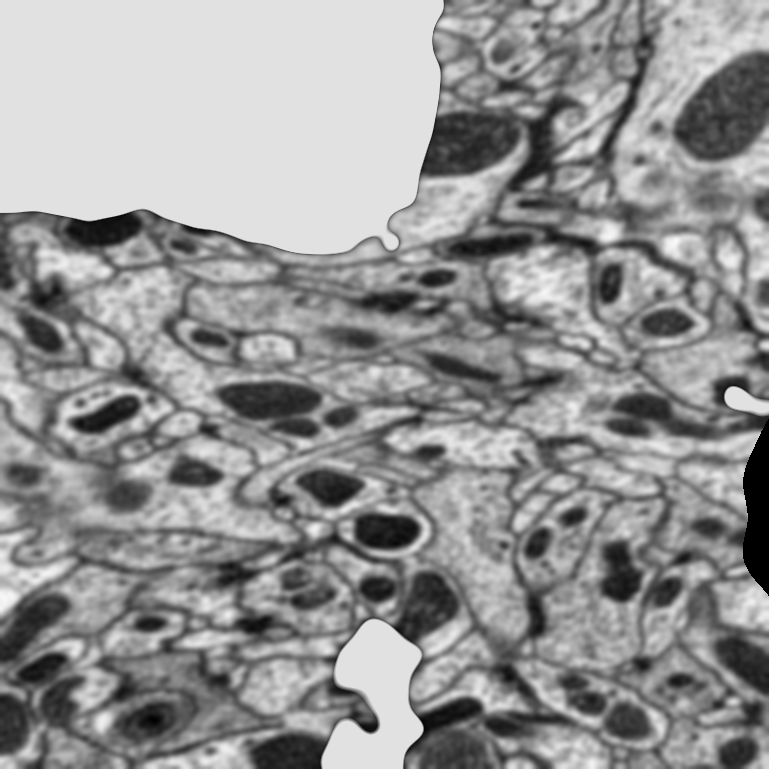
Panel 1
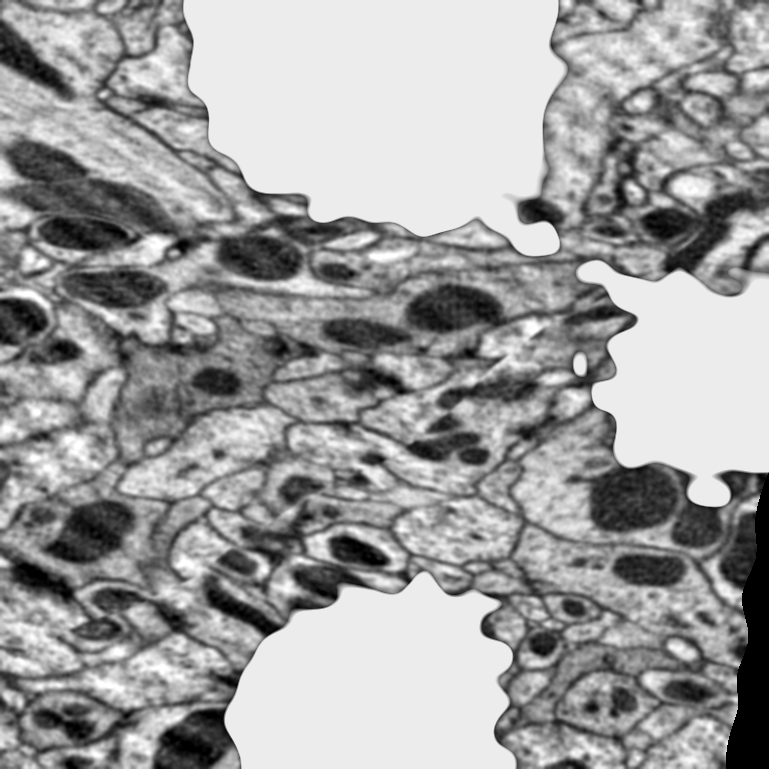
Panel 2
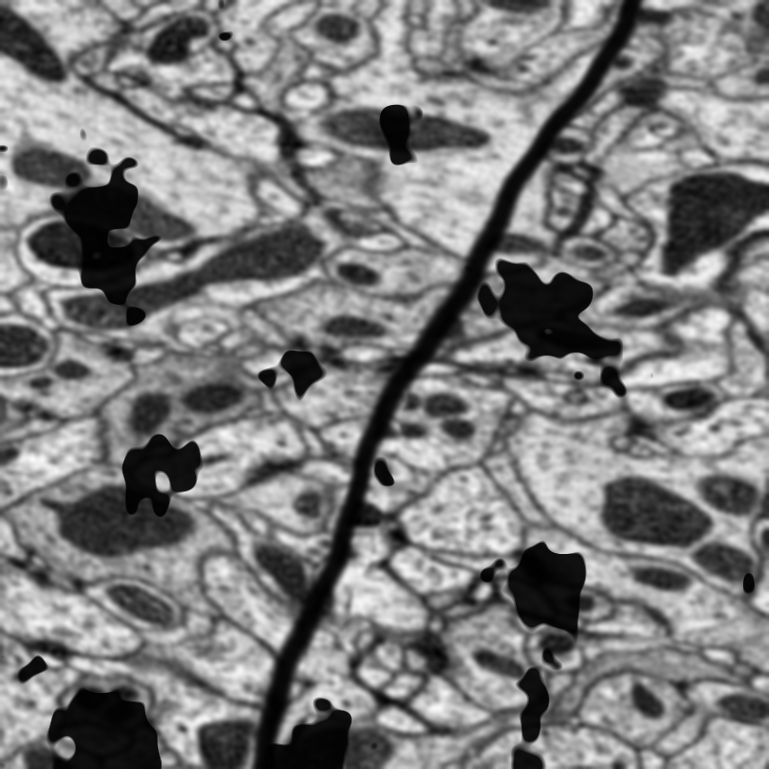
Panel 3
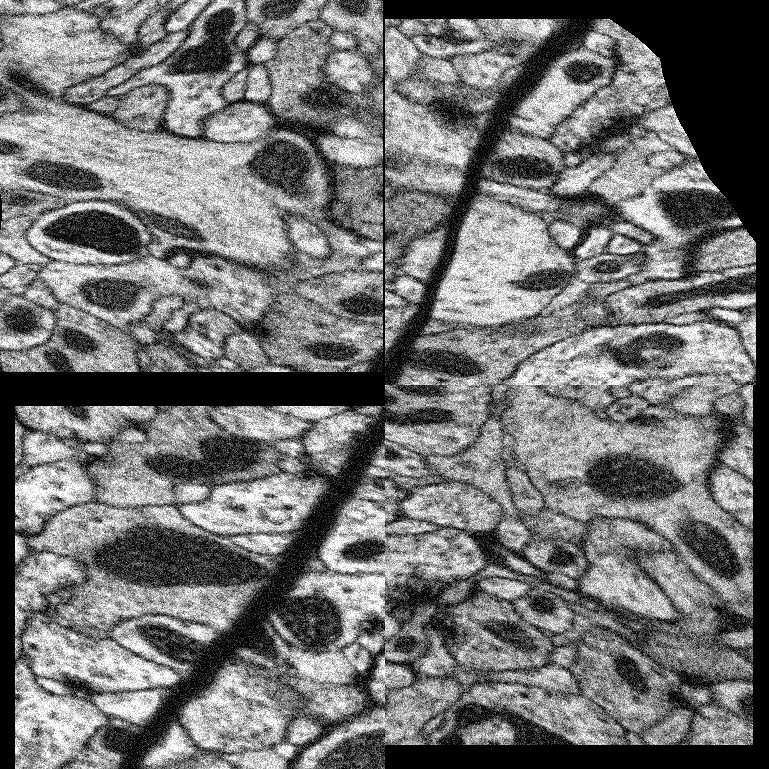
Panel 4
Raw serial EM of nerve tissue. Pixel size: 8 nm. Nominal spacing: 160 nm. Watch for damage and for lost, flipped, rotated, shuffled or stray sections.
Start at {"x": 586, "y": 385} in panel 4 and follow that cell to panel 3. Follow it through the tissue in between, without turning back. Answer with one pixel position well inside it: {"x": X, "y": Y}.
{"x": 566, "y": 401}

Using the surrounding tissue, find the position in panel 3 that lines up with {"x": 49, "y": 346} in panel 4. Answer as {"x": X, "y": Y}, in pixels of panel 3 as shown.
{"x": 42, "y": 375}

